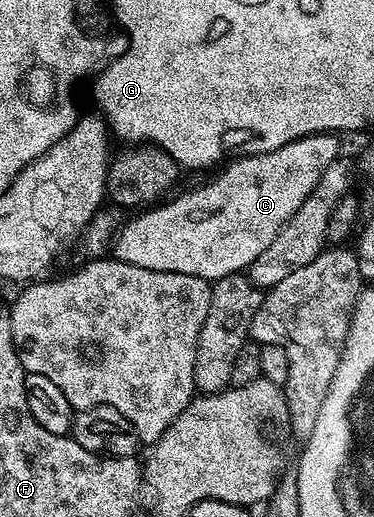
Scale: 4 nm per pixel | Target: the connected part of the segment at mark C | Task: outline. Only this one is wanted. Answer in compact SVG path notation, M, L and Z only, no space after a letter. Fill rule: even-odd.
M336 133L309 134L306 138L283 144L283 148L275 148L275 152L234 157L226 170L216 171L217 178L178 198L170 197L152 208L142 209L138 218L131 219L126 226L124 223L111 243L112 257L119 262L135 264L135 268L151 268L151 272L179 272L210 280L248 271L255 258L311 196L327 166L342 153L337 138Z

